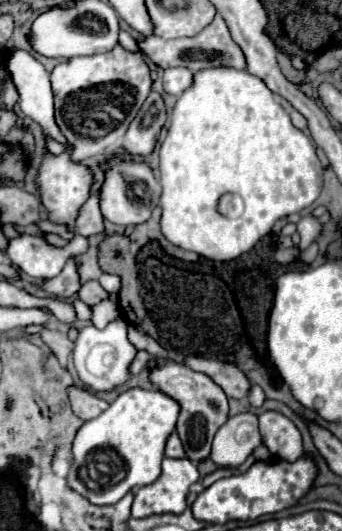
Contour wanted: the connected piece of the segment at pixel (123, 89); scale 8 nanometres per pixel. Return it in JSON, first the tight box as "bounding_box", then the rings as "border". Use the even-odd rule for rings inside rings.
{"bounding_box":[46,42,152,162],"border":[[[120,42],[104,54],[78,56],[60,62],[50,72],[54,92],[54,114],[60,132],[66,142],[52,142],[46,138],[46,146],[52,154],[62,154],[70,148],[72,162],[82,162],[90,156],[102,154],[110,146],[118,146],[152,90],[150,66],[142,52],[130,52]],[[124,84],[124,86],[116,86]]]}

